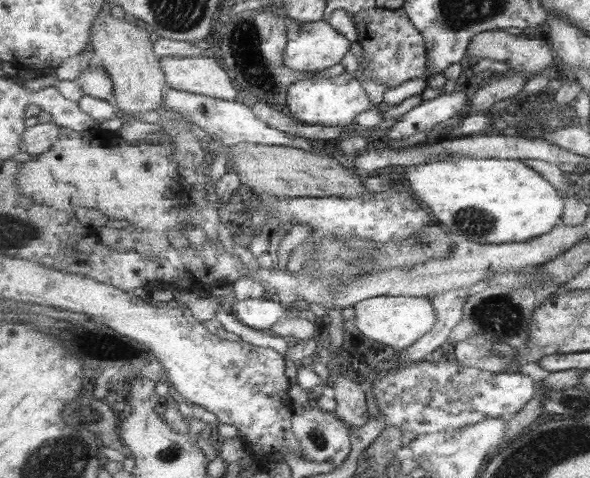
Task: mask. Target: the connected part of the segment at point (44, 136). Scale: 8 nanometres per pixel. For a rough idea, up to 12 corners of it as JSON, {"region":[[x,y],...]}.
{"region":[[51,121],[29,127],[21,151],[34,156],[50,151],[61,126]]}

